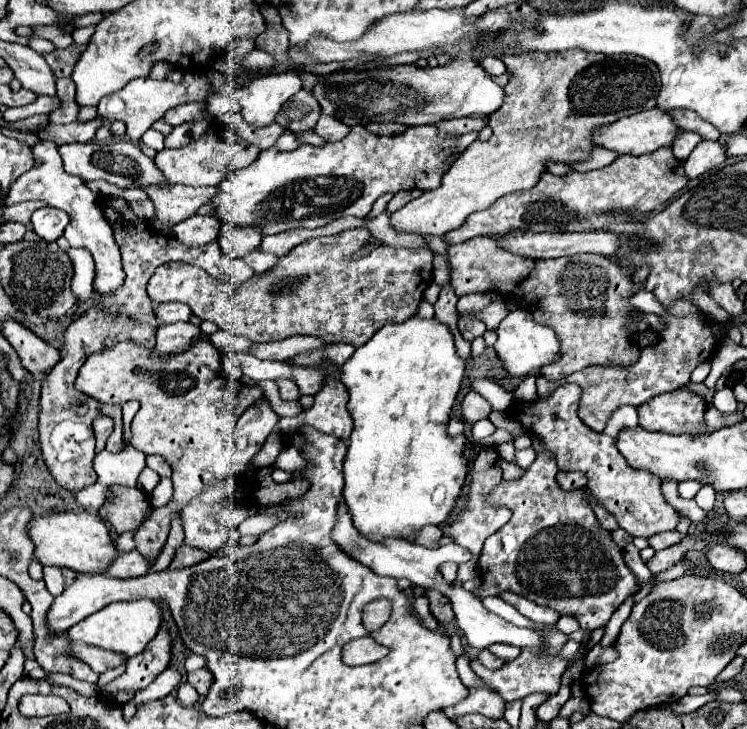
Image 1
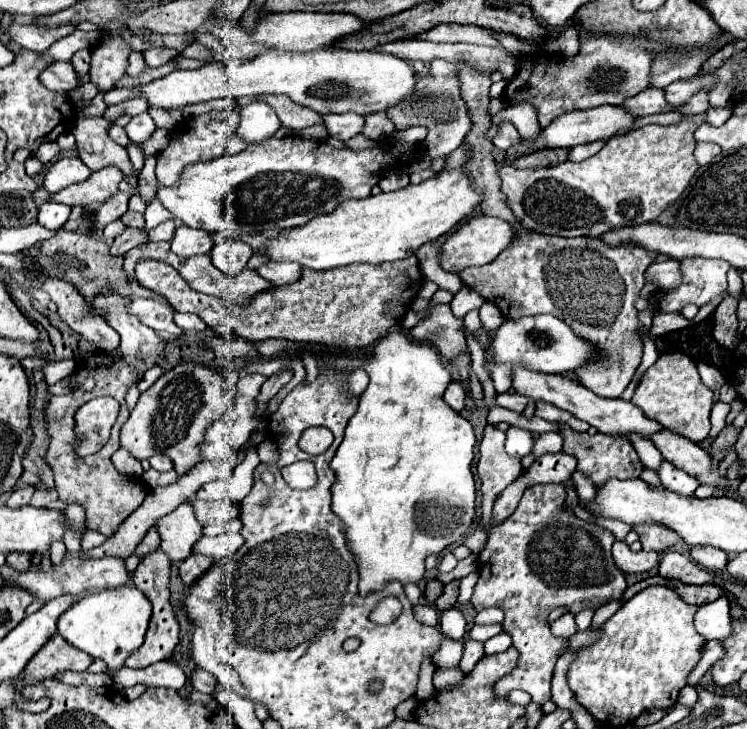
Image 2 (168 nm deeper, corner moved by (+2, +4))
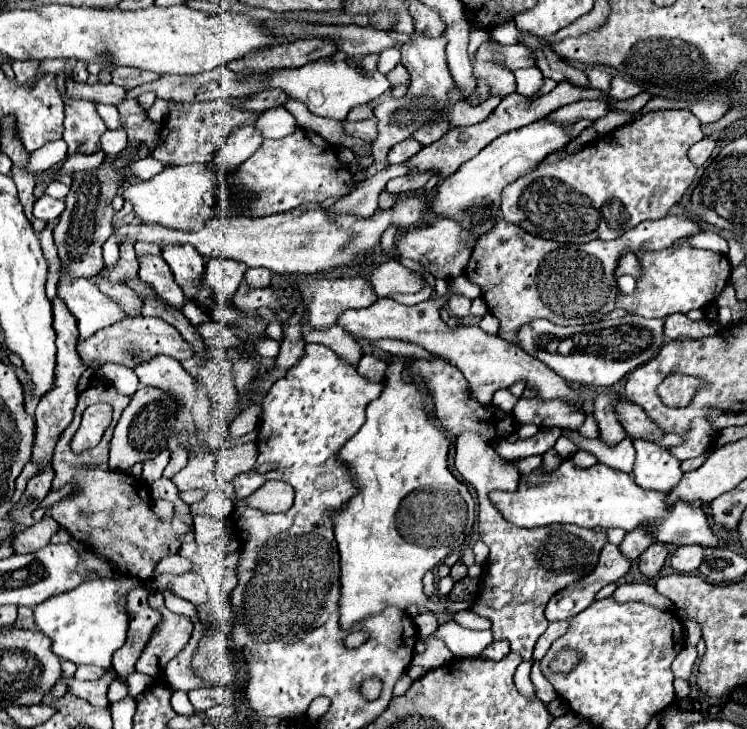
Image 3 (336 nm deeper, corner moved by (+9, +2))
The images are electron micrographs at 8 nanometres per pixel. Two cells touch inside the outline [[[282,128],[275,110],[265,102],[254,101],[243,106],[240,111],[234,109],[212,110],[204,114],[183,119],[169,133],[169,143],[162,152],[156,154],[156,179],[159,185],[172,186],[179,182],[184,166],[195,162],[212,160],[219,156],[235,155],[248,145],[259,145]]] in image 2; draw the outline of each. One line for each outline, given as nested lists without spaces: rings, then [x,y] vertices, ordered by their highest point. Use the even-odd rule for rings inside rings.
[[[254,101],[239,111],[240,122],[236,135],[247,145],[259,145],[282,128],[275,110],[265,102]]]
[[[234,109],[212,110],[204,114],[183,119],[169,133],[169,143],[162,152],[156,154],[156,179],[159,185],[172,186],[179,182],[184,166],[195,162],[212,160],[219,156],[235,155],[247,148],[239,135],[236,135],[240,122],[239,111]]]

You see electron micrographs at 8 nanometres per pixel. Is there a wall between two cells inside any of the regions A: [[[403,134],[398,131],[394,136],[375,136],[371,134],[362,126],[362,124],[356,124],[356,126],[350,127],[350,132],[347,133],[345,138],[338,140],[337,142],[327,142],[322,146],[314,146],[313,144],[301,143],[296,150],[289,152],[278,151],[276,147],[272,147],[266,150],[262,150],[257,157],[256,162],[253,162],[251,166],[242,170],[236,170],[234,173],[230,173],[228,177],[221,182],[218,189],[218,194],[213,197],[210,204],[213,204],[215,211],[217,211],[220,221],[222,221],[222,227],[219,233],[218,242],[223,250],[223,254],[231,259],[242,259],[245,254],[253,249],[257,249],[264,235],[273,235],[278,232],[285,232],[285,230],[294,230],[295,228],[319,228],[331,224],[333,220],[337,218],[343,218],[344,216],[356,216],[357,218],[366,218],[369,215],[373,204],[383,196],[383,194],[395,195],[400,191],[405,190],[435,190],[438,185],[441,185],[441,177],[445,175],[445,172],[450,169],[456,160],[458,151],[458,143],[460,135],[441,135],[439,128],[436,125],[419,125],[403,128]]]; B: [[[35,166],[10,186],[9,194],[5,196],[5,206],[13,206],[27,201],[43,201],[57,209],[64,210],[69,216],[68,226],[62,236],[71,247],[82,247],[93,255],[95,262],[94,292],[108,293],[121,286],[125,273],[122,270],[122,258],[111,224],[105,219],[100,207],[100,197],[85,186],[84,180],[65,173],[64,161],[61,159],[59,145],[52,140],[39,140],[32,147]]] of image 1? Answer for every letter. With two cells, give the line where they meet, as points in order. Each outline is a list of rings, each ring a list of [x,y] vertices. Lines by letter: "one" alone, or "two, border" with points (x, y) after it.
A: two, border (223, 222), (257, 225), (263, 235)
B: one

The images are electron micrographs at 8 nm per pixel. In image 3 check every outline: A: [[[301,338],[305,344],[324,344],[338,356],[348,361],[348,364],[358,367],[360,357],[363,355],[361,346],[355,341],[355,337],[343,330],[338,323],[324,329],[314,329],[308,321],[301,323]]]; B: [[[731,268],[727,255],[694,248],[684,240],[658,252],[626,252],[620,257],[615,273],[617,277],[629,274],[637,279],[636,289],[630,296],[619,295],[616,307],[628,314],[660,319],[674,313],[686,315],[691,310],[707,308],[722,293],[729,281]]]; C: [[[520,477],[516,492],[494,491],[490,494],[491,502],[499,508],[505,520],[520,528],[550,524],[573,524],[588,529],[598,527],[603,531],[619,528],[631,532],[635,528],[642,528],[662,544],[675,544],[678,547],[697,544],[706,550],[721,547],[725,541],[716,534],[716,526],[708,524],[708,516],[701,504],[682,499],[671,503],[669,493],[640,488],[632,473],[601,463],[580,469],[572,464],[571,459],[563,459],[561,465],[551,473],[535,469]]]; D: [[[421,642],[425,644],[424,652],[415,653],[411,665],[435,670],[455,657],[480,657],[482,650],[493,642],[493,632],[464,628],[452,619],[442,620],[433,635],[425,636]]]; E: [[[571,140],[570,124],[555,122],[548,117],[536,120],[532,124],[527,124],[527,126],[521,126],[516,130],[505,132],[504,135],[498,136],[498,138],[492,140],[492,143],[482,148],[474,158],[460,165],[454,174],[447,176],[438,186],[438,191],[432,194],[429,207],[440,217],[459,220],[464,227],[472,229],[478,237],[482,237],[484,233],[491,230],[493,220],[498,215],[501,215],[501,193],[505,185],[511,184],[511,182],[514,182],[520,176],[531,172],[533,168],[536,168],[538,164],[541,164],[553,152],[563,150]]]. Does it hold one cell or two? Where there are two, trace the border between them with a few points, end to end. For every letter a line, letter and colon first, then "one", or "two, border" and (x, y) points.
A: one
B: two, border (636, 254), (643, 269), (642, 275), (637, 279)
C: one
D: two, border (433, 635), (439, 637), (455, 656)
E: one

